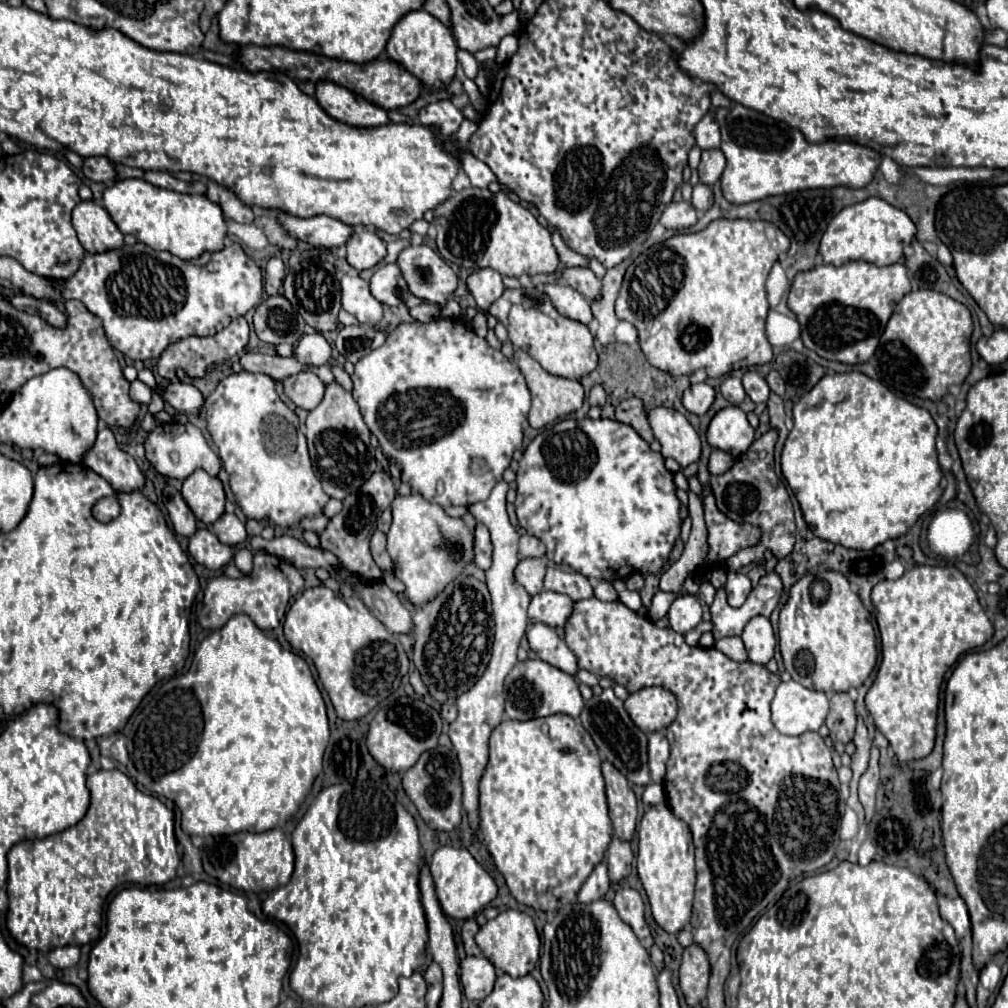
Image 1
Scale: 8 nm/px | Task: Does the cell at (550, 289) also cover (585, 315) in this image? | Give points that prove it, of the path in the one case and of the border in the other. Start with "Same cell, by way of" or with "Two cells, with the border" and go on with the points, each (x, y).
Same cell, by way of (566, 307)

